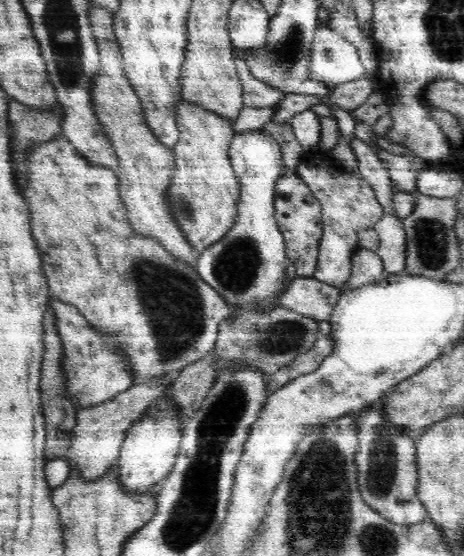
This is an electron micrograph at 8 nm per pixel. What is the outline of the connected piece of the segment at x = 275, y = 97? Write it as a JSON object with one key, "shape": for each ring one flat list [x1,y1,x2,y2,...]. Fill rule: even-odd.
{"shape":[[233,48,232,55,234,56,234,65,236,65,237,75,243,90,242,98,246,106,266,108,267,106,276,105,286,96,286,91,270,87,264,81,256,79,250,73,246,62,239,57,239,53,235,48]]}

